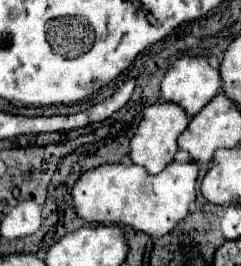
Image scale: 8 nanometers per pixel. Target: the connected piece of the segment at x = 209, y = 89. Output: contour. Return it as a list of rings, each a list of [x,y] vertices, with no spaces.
[[[182,57],[170,67],[160,89],[164,101],[184,107],[194,117],[222,91],[222,79],[206,57]]]

